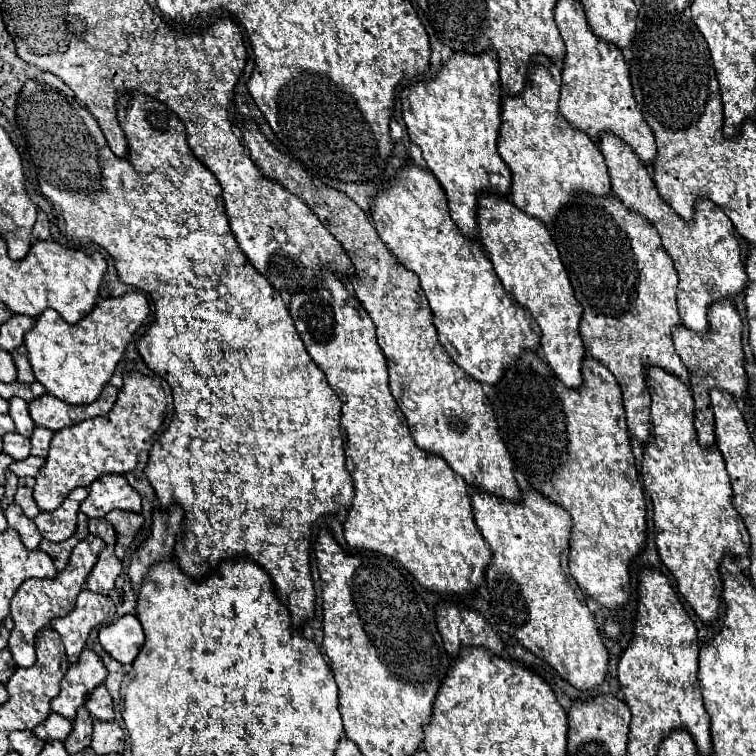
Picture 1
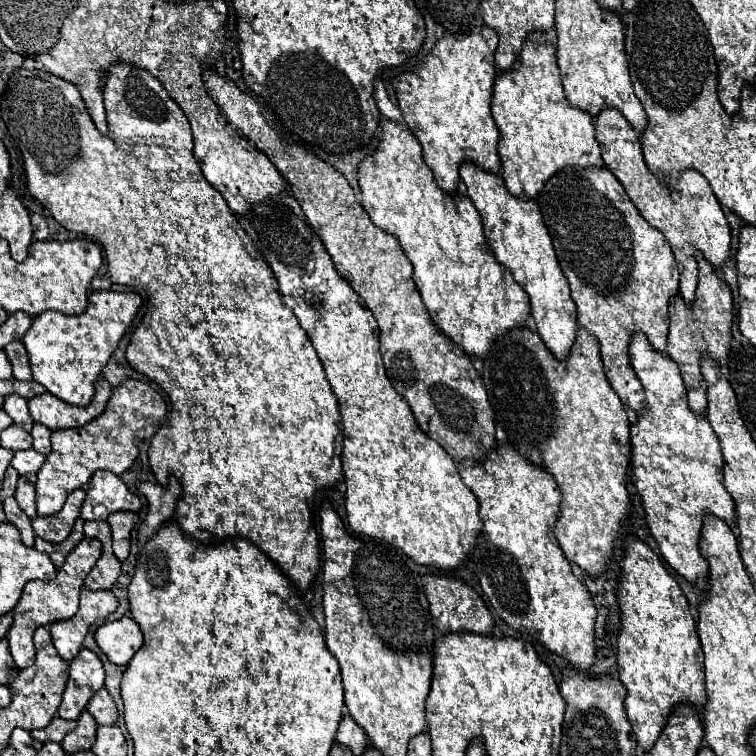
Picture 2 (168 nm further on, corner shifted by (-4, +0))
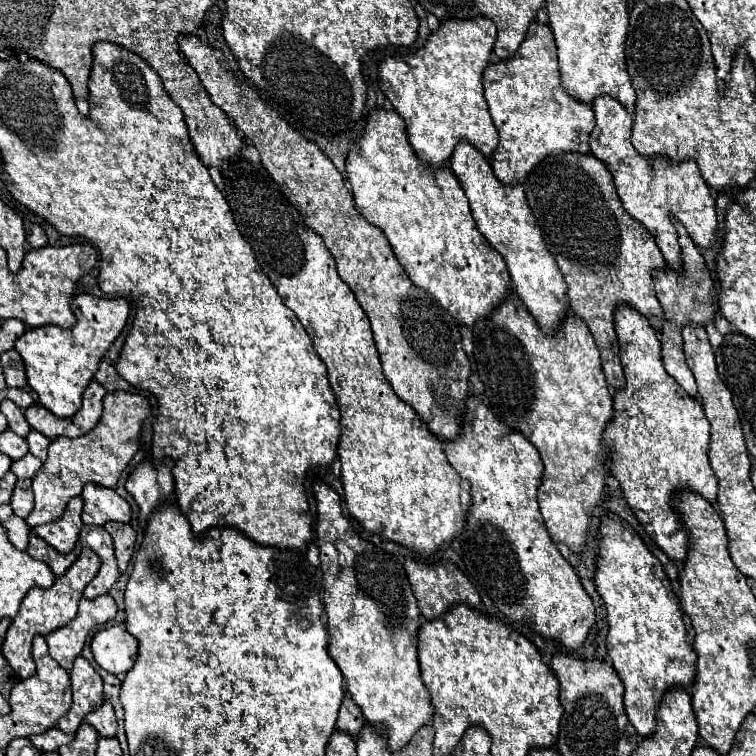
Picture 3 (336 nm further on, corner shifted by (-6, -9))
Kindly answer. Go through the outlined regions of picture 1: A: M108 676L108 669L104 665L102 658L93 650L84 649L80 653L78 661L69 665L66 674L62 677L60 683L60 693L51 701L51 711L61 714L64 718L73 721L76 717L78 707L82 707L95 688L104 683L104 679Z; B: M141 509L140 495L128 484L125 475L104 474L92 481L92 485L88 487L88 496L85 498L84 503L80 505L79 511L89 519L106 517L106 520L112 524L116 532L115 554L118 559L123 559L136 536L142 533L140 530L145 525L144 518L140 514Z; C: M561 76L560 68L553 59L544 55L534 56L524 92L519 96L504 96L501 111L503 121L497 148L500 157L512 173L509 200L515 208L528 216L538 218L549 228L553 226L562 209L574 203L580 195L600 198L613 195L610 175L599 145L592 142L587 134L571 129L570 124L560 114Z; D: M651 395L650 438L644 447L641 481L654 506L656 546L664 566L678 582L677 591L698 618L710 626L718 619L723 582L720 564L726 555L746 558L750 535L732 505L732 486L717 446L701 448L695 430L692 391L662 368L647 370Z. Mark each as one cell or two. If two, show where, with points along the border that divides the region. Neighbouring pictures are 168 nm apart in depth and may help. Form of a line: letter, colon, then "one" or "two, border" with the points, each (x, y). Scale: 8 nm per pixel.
A: one
B: two, border (139, 513), (114, 508), (106, 516)
C: one
D: one

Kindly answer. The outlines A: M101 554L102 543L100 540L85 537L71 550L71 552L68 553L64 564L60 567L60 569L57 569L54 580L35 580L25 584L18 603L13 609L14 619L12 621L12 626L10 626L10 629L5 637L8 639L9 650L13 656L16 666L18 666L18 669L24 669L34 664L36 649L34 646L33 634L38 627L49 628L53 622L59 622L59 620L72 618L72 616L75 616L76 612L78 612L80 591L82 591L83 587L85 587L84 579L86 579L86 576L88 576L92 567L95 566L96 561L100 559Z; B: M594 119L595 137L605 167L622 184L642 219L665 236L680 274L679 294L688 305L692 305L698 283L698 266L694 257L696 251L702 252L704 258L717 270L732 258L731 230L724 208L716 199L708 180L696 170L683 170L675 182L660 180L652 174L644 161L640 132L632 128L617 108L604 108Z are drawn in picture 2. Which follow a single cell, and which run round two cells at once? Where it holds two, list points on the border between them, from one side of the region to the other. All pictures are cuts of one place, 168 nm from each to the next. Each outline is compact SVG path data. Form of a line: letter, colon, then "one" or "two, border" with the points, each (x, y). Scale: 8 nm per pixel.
A: one
B: one

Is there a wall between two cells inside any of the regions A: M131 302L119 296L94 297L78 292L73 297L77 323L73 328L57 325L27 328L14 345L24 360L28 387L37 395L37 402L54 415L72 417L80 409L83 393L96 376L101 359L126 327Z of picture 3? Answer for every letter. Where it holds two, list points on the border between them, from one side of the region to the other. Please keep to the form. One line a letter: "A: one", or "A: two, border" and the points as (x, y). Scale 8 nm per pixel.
A: one

